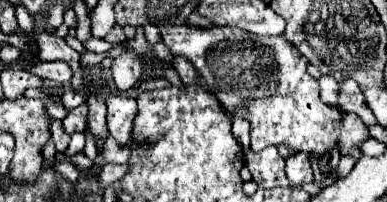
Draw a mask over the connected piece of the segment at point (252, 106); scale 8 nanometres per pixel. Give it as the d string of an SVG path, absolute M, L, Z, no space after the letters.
M173 25L161 27L163 43L169 47L173 57L189 59L199 77L201 85L215 93L219 103L227 113L237 115L251 123L251 149L259 152L268 146L285 145L297 153L287 157L287 177L293 185L313 181L313 159L321 159L333 147L339 147L339 155L353 157L359 161L363 157L359 143L369 139L369 131L357 113L341 113L335 107L327 105L319 97L317 79L307 73L307 59L291 45L283 35L277 37L259 37L255 33L237 29L237 27L193 27L193 25Z

